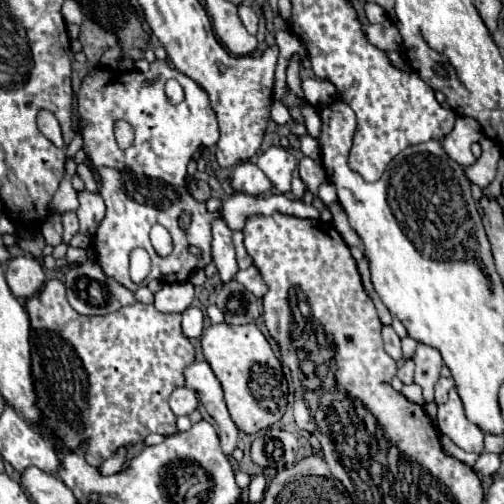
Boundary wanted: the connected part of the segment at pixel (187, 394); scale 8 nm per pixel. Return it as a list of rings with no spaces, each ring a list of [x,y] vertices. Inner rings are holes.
[[[177,387],[173,393],[171,393],[171,399],[169,399],[169,405],[171,405],[171,411],[175,415],[191,415],[199,401],[197,401],[197,393],[187,389],[187,387]]]

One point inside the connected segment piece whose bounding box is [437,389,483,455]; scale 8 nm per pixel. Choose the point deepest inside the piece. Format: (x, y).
(451, 419)

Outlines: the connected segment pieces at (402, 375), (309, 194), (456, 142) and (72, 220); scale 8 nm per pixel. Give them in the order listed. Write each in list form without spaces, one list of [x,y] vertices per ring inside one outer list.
[[[405,359],[405,361],[403,361],[403,365],[401,365],[399,371],[397,371],[397,377],[399,377],[405,385],[413,383],[413,361],[411,361],[411,359]]]
[[[303,157],[299,161],[299,173],[301,173],[301,179],[305,183],[305,195],[299,201],[309,205],[313,201],[319,185],[325,181],[325,171],[323,171],[323,167],[317,161],[313,161],[309,157]]]
[[[457,117],[455,129],[443,139],[443,147],[447,149],[447,155],[453,161],[457,161],[463,167],[469,167],[477,161],[469,147],[471,147],[473,141],[479,141],[481,137],[483,137],[483,133],[481,133],[481,127],[475,119]]]
[[[67,211],[65,215],[63,215],[63,241],[65,243],[69,243],[71,241],[71,237],[79,231],[79,219],[77,219],[77,213],[75,211]]]

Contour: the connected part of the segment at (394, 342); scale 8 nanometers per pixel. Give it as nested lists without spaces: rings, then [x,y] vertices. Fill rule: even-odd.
[[[383,325],[383,341],[385,341],[385,351],[387,351],[395,361],[401,361],[401,359],[403,359],[401,339],[399,339],[399,335],[393,331],[391,325]]]

